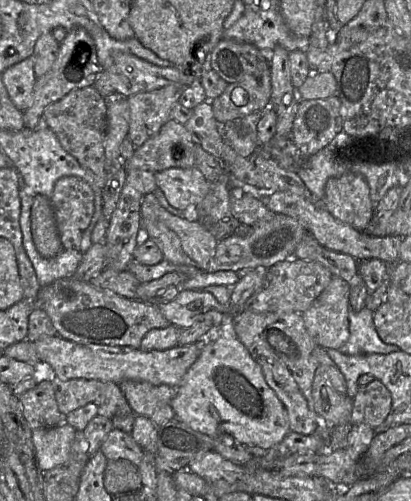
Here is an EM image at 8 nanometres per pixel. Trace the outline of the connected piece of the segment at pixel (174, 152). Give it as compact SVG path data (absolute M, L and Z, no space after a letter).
M168 119L155 136L136 148L132 157L124 161L126 176L129 170L141 171L142 195L154 192L157 188L156 173L173 167L191 168L195 166L195 147L196 143L185 126L173 119Z

